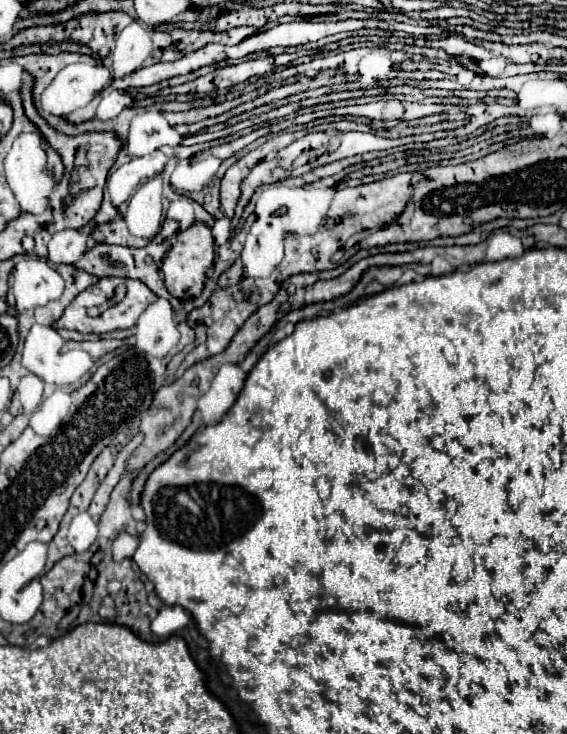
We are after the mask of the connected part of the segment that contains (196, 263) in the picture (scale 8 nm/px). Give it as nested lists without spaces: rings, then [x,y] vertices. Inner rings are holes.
[[[195,222],[191,228],[177,232],[175,244],[165,256],[163,268],[161,268],[165,274],[165,286],[169,294],[179,300],[189,300],[189,298],[199,296],[207,278],[207,270],[213,266],[213,258],[215,258],[213,236],[211,236],[211,230],[203,222]]]

